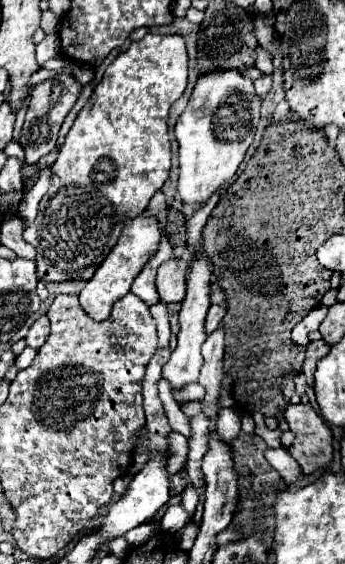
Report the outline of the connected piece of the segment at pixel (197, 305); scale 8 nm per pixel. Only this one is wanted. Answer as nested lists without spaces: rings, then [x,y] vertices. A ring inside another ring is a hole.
[[[190,251],[188,259],[188,275],[186,275],[186,299],[182,301],[180,309],[180,333],[178,333],[178,347],[172,351],[170,361],[162,369],[162,377],[170,381],[172,389],[182,389],[186,383],[198,381],[198,373],[202,369],[202,355],[200,347],[206,339],[204,331],[204,319],[210,309],[210,285],[212,285],[212,263],[208,257],[200,251]]]

